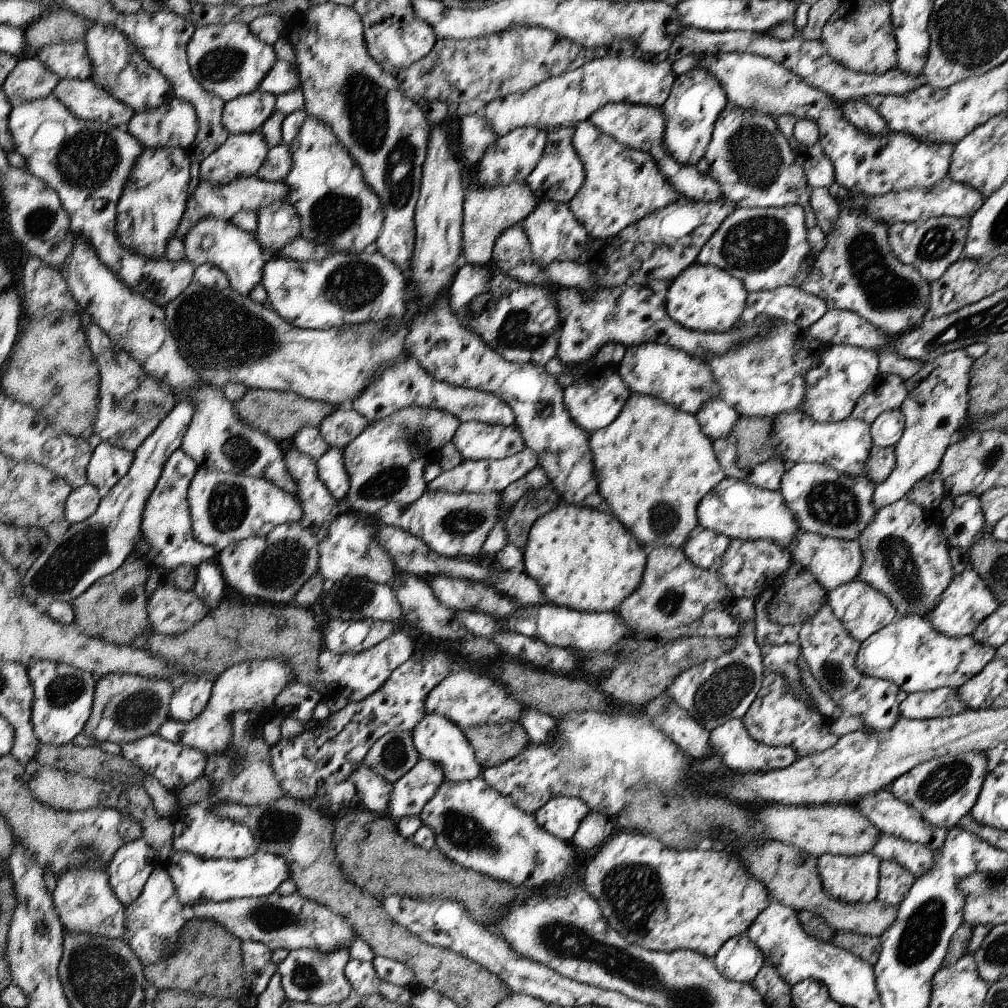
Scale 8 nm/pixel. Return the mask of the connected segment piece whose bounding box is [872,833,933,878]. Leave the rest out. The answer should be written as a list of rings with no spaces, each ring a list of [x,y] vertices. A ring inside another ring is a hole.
[[[885,833],[879,834],[872,853],[880,861],[897,861],[915,878],[926,873],[933,866],[933,852],[929,847]]]

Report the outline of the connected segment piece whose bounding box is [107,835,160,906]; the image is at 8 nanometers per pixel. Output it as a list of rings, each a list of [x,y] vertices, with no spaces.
[[[142,838],[124,844],[108,864],[109,882],[122,905],[130,905],[142,893],[160,856]]]

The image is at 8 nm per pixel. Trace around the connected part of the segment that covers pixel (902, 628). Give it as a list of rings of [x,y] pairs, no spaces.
[[[905,615],[896,619],[892,624],[884,626],[867,640],[861,643],[856,669],[868,677],[891,681],[906,693],[919,691],[934,691],[940,688],[960,689],[971,677],[979,674],[991,661],[995,659],[996,649],[977,644],[971,636],[949,638],[937,631],[919,615]]]

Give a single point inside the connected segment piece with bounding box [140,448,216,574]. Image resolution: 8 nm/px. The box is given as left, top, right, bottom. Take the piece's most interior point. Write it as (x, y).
(167, 527)

